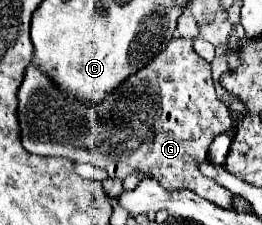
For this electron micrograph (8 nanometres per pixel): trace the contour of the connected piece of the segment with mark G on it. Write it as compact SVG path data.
M172 39L168 43L168 47L164 51L160 51L146 67L142 67L140 71L136 71L134 75L130 75L126 81L122 81L120 87L114 89L112 95L108 95L104 101L98 101L98 103L82 103L80 99L74 99L70 95L66 95L64 91L58 89L58 85L48 77L44 75L38 65L28 65L26 67L26 75L24 75L24 81L20 85L20 91L18 91L18 117L20 117L20 129L22 129L22 143L26 147L28 153L34 153L34 155L40 155L40 157L68 157L72 159L74 163L92 163L104 171L108 171L110 177L128 177L130 173L142 173L144 177L148 179L156 179L164 189L172 191L172 189L190 189L194 191L196 195L212 201L214 205L222 207L222 209L234 209L234 197L228 189L224 189L220 183L216 183L214 179L202 175L200 171L200 163L208 159L208 147L212 143L212 139L224 131L230 131L232 127L232 119L230 119L230 113L228 113L228 107L216 97L216 91L214 91L214 83L212 83L212 75L210 75L210 63L206 63L204 59L200 59L196 55L196 51L192 49L192 41L190 39Z

